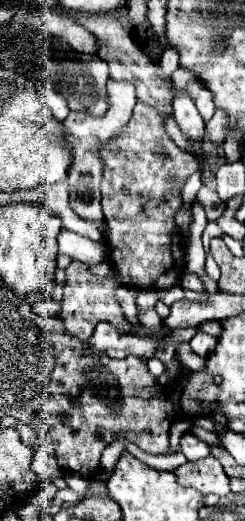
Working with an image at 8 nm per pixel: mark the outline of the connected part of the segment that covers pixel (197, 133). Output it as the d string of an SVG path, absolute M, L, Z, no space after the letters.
M175 91L175 101L173 101L173 117L185 137L189 137L195 143L203 143L205 139L205 121L199 117L199 111L195 109L195 103L187 93Z

